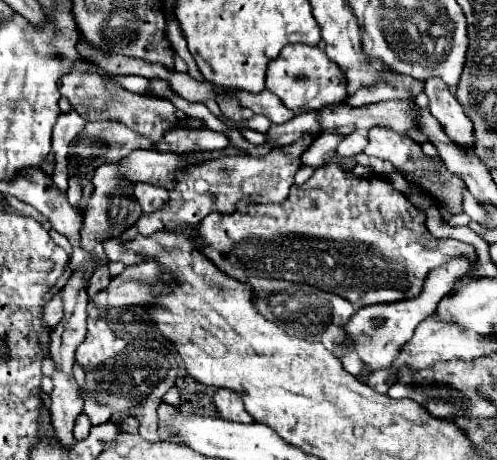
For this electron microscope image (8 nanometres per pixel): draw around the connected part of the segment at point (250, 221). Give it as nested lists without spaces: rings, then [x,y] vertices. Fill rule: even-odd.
[[[339,164],[317,168],[303,186],[293,184],[289,198],[283,204],[239,202],[233,214],[223,214],[223,218],[217,212],[209,214],[199,224],[199,238],[203,240],[203,246],[199,246],[203,254],[225,274],[237,280],[259,276],[309,284],[353,302],[355,308],[417,296],[427,272],[455,256],[467,256],[471,272],[477,268],[475,248],[453,238],[435,238],[425,226],[425,214],[419,212],[401,192],[397,192],[387,178],[379,178],[375,174],[355,178],[353,172],[341,168]]]

